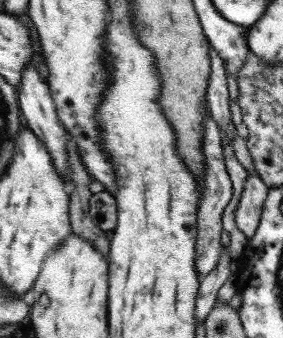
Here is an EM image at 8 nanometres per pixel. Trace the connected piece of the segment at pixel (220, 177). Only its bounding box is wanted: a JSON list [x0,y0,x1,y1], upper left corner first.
[197,109,233,277]

